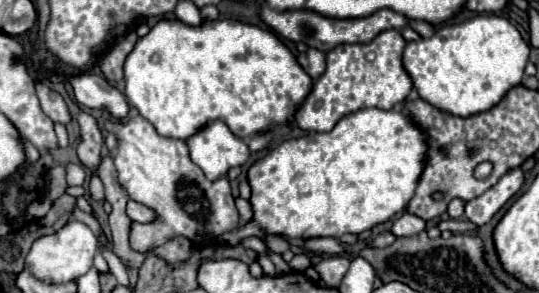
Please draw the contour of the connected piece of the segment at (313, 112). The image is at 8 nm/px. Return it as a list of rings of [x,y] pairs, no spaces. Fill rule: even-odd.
[[[396,29],[382,31],[374,41],[366,45],[338,45],[326,53],[326,71],[314,81],[310,95],[296,111],[296,125],[304,131],[330,131],[344,115],[362,107],[392,109],[402,103],[410,89],[412,79],[402,67],[402,51],[406,47],[404,37]],[[366,53],[376,53],[374,61],[366,59]]]

